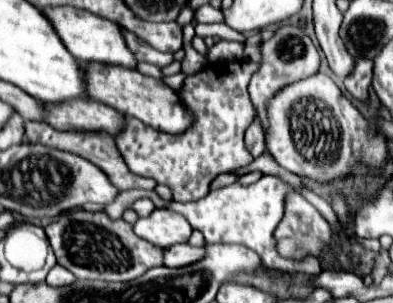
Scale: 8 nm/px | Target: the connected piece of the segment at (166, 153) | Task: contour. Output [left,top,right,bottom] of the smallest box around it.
[116,59,260,203]

